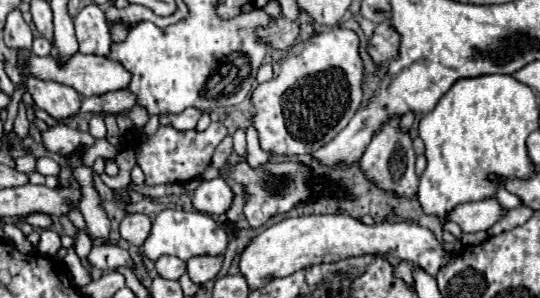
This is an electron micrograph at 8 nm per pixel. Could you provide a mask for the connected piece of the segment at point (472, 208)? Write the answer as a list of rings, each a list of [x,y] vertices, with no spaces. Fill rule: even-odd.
[[[482,199],[482,201],[460,203],[458,207],[446,213],[446,221],[458,223],[464,233],[476,233],[476,231],[488,231],[504,213],[506,211],[500,207],[496,199]]]

